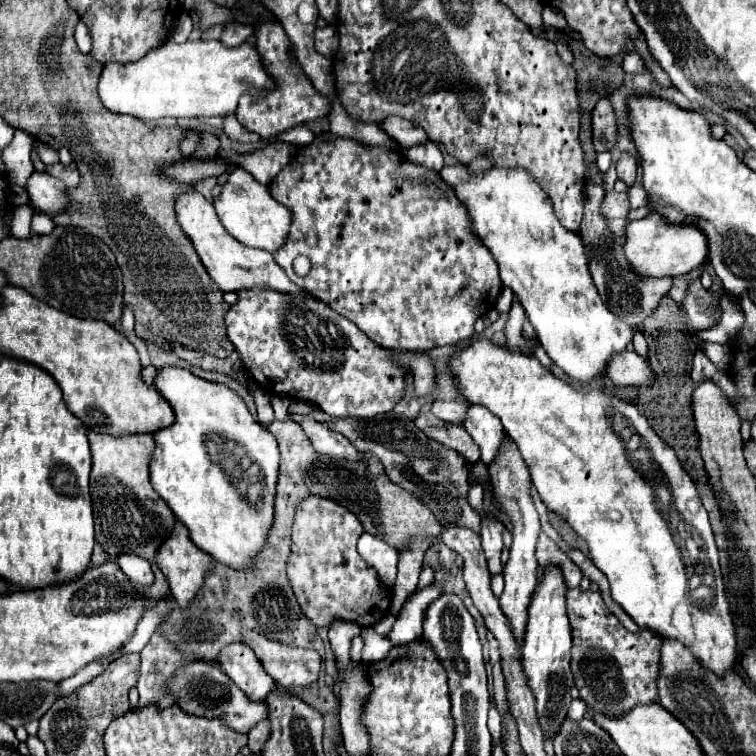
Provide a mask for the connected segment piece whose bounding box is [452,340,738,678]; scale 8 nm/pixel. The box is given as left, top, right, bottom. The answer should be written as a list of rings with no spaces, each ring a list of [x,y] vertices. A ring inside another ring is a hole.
[[[472,340],[462,352],[458,352],[452,358],[452,374],[458,380],[460,394],[470,404],[482,404],[500,418],[508,436],[518,444],[542,502],[566,518],[568,524],[586,540],[592,562],[606,574],[612,598],[624,608],[624,612],[640,628],[648,628],[662,638],[682,642],[704,670],[710,670],[720,678],[722,674],[734,670],[738,660],[736,626],[724,594],[724,578],[708,512],[696,492],[694,480],[682,468],[674,450],[650,428],[636,406],[604,390],[574,390],[568,382],[546,370],[536,358],[512,354],[504,346],[496,346],[488,340]],[[620,414],[624,414],[624,418],[628,418],[626,414],[634,414],[634,430],[648,442],[652,458],[670,486],[672,504],[668,512],[658,508],[654,488],[632,466],[624,452],[626,440],[620,436],[614,422]]]

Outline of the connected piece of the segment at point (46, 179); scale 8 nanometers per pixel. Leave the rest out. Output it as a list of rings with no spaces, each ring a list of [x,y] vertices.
[[[34,172],[28,180],[28,196],[34,202],[34,208],[54,218],[64,212],[68,206],[68,188],[60,178],[50,176],[48,172]]]

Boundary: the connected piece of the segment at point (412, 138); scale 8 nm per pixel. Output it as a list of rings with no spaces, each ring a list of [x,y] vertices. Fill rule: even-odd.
[[[388,118],[384,124],[382,124],[384,132],[390,134],[402,148],[412,148],[412,146],[418,146],[418,144],[426,144],[428,142],[428,134],[416,126],[414,122],[408,122],[404,118]]]

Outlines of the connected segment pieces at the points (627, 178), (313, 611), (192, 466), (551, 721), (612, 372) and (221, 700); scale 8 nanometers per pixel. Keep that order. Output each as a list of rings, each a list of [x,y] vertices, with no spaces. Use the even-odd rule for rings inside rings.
[[[622,156],[616,164],[616,170],[618,170],[618,178],[626,184],[626,186],[632,186],[634,182],[634,176],[636,176],[636,158],[632,156]]]
[[[310,496],[298,506],[292,528],[288,580],[304,614],[316,626],[326,626],[334,618],[370,626],[388,612],[392,594],[380,584],[376,572],[356,552],[356,542],[362,532],[364,528],[360,520],[334,500]]]
[[[160,368],[154,386],[170,402],[176,414],[170,428],[154,432],[156,450],[150,464],[154,490],[188,528],[192,542],[200,550],[234,570],[252,570],[274,522],[276,478],[280,472],[276,438],[252,418],[244,400],[236,392],[220,384],[210,384],[184,368]]]
[[[558,566],[544,568],[544,576],[540,578],[532,602],[528,606],[528,622],[522,644],[522,666],[528,676],[528,684],[536,696],[536,712],[540,724],[544,728],[544,736],[552,738],[568,712],[572,702],[570,688],[574,684],[570,672],[570,650],[572,650],[572,628],[566,616],[566,582],[564,574]]]
[[[624,350],[622,354],[610,360],[608,378],[622,388],[628,388],[628,386],[654,388],[658,382],[658,374],[654,374],[650,362],[640,354],[636,354],[634,350]]]
[[[194,662],[188,668],[178,670],[172,676],[170,682],[174,694],[176,694],[176,704],[182,706],[184,710],[188,710],[190,714],[198,714],[198,716],[214,716],[214,718],[224,718],[228,722],[228,726],[232,730],[238,732],[248,732],[252,726],[256,726],[258,722],[268,718],[268,706],[266,704],[258,704],[252,702],[222,670],[206,664],[206,662]]]

